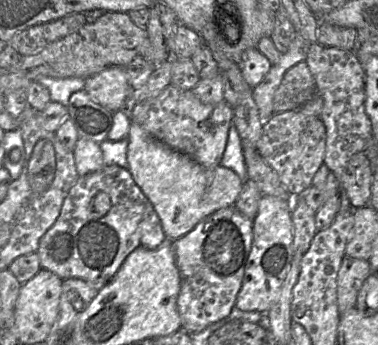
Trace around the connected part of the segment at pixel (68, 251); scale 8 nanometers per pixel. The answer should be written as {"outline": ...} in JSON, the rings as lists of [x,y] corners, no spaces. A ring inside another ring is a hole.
{"outline":[[[105,165],[98,171],[78,176],[62,203],[56,222],[41,237],[37,254],[42,269],[53,272],[62,280],[82,279],[100,290],[114,277],[126,257],[136,248],[155,250],[167,241],[157,213],[134,182],[129,170],[118,165]],[[100,191],[107,193],[111,201],[109,211],[103,216],[97,216],[93,208],[93,198]]]}

